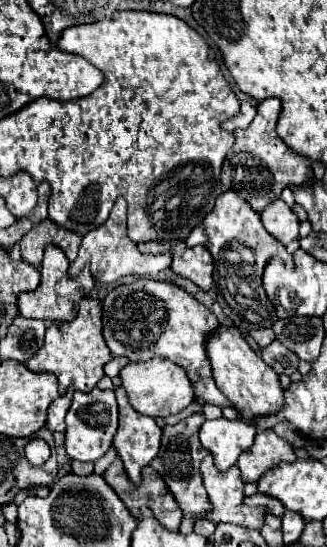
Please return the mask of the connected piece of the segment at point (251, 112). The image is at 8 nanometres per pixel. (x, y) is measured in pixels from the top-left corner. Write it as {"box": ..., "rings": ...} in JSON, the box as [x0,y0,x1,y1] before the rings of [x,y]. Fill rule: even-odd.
{"box":[223,100,257,130],"rings":[[[243,100],[243,102],[241,102],[241,112],[239,112],[239,116],[235,116],[235,118],[227,120],[227,124],[229,124],[229,126],[223,126],[223,128],[229,128],[229,130],[235,130],[235,128],[241,128],[241,130],[245,130],[245,128],[247,128],[247,126],[249,126],[249,124],[253,122],[255,114],[257,114],[255,106],[253,106],[251,102]]]}

